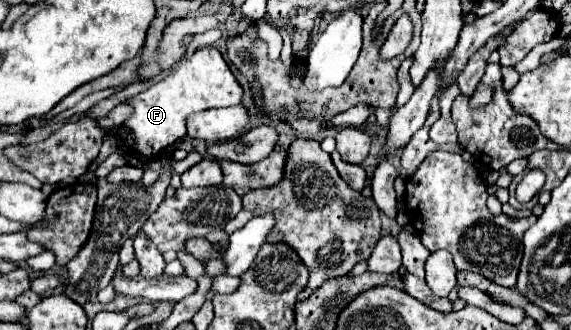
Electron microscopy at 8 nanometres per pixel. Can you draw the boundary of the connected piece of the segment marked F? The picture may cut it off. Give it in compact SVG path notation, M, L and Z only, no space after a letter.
M206 46L196 50L188 60L178 62L166 78L126 100L126 104L130 104L134 112L122 126L132 134L132 152L144 158L156 158L160 150L172 146L176 140L186 136L188 114L202 112L208 108L240 104L242 94L244 90L240 88L240 84L236 82L234 74L230 72L228 64L216 48Z

